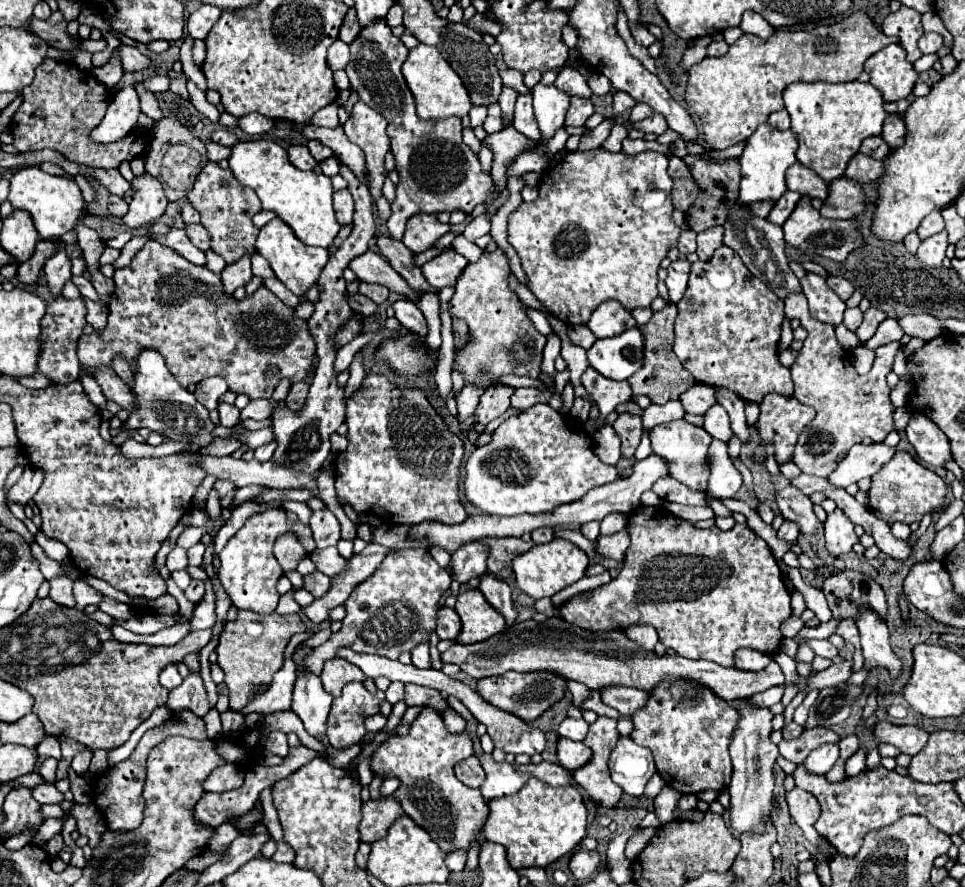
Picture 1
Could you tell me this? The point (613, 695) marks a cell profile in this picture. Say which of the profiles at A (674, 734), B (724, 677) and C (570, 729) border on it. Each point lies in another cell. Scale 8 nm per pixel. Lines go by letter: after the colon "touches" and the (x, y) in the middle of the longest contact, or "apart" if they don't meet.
A: touches (641, 706)
B: touches (625, 685)
C: apart

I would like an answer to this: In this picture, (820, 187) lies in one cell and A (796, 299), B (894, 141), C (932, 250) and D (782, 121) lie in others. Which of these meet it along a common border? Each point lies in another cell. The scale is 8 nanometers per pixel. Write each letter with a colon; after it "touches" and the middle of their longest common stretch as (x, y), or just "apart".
A: apart
B: apart
C: apart
D: apart

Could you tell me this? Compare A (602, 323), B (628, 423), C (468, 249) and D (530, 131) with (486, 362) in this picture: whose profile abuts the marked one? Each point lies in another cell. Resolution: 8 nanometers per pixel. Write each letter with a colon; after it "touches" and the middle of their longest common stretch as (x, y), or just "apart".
A: apart
B: apart
C: touches (477, 258)
D: apart

